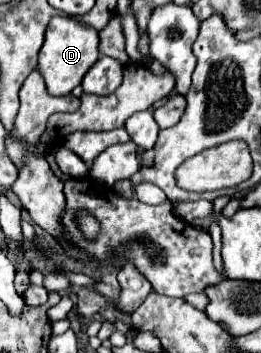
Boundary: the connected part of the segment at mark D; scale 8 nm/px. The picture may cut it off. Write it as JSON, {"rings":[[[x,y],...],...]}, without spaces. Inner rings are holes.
{"rings":[[[54,17],[48,23],[46,39],[38,55],[38,71],[42,73],[50,95],[70,95],[72,89],[82,83],[82,77],[98,61],[98,57],[98,33],[92,27],[70,17]]]}

